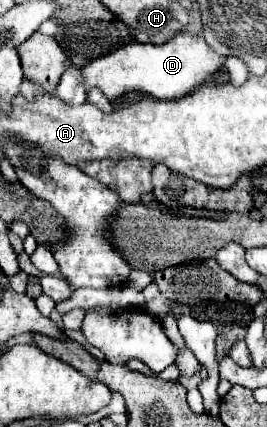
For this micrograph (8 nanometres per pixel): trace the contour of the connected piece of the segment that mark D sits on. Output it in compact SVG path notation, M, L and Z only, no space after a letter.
M177 33L177 37L161 45L151 45L151 43L123 45L121 49L115 49L109 55L89 61L81 69L81 73L83 73L85 91L97 87L103 91L103 95L109 101L119 101L125 93L131 93L131 91L139 91L155 99L179 99L187 95L193 87L201 85L207 77L211 77L221 67L223 59L225 57L217 55L205 43L203 37Z

